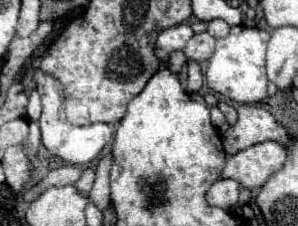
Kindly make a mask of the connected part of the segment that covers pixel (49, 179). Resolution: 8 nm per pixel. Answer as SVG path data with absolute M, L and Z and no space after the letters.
M62 166L56 168L52 172L48 172L36 186L32 186L30 190L24 192L24 200L32 202L34 198L38 198L44 190L48 190L50 186L64 186L64 184L74 184L78 182L78 178L82 176L82 168L80 166Z

